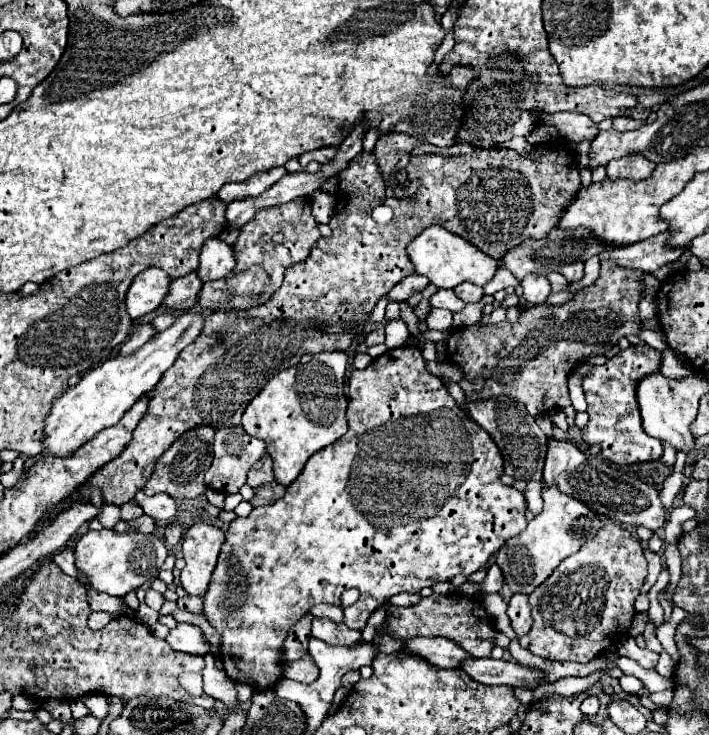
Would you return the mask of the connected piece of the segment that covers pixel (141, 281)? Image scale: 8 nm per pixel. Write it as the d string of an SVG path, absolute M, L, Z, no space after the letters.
M148 267L142 273L138 273L126 293L128 315L132 319L138 319L154 311L166 297L168 285L170 285L170 277L158 267Z

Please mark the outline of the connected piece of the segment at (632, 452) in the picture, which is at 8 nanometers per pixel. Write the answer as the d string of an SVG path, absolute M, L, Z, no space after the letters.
M648 345L628 347L612 359L608 359L604 365L594 367L584 377L582 387L586 393L590 421L582 429L582 439L588 445L600 445L602 455L616 465L626 467L632 463L644 463L662 457L662 443L644 433L640 411L636 405L636 381L640 381L638 377L658 371L660 361L662 353Z

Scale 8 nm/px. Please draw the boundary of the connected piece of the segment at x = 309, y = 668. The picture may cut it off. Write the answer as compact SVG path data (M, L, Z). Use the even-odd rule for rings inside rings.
M306 657L306 659L298 659L298 661L288 661L286 663L286 673L288 679L292 681L300 681L300 683L312 683L318 677L318 667L316 663Z

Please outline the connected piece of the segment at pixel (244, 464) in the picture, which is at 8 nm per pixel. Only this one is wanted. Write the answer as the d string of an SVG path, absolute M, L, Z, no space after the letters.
M230 427L230 429L218 429L214 439L214 459L210 469L206 471L206 487L220 491L220 493L238 493L242 485L246 485L246 473L250 467L260 461L266 455L266 443L258 437L252 437L244 433L242 427Z

